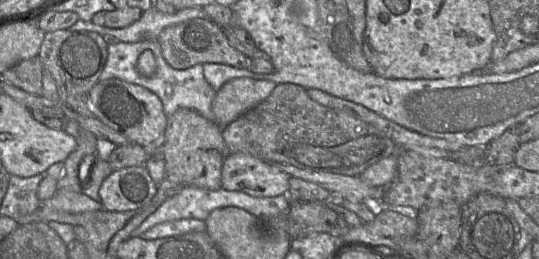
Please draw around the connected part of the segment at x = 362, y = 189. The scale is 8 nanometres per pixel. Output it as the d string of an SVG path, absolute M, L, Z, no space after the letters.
M267 162L290 176L297 176L320 185L330 191L332 195L343 195L353 201L364 201L370 207L375 206L378 212L382 208L378 203L381 203L383 199L384 187L366 184L359 176L308 171L286 163Z

